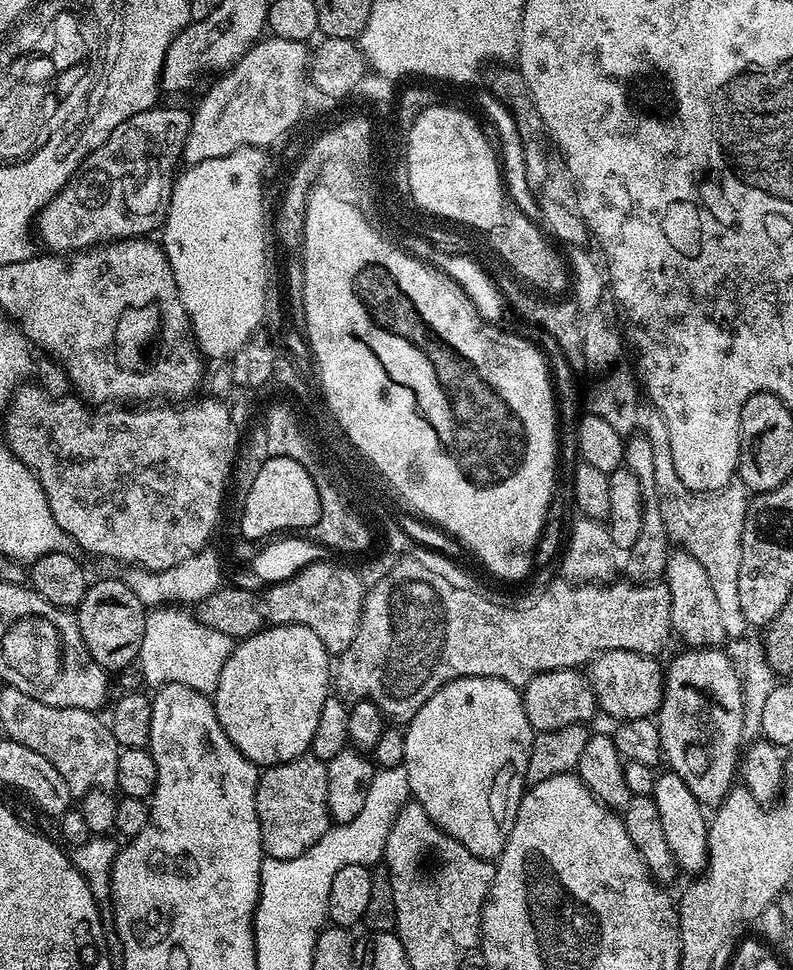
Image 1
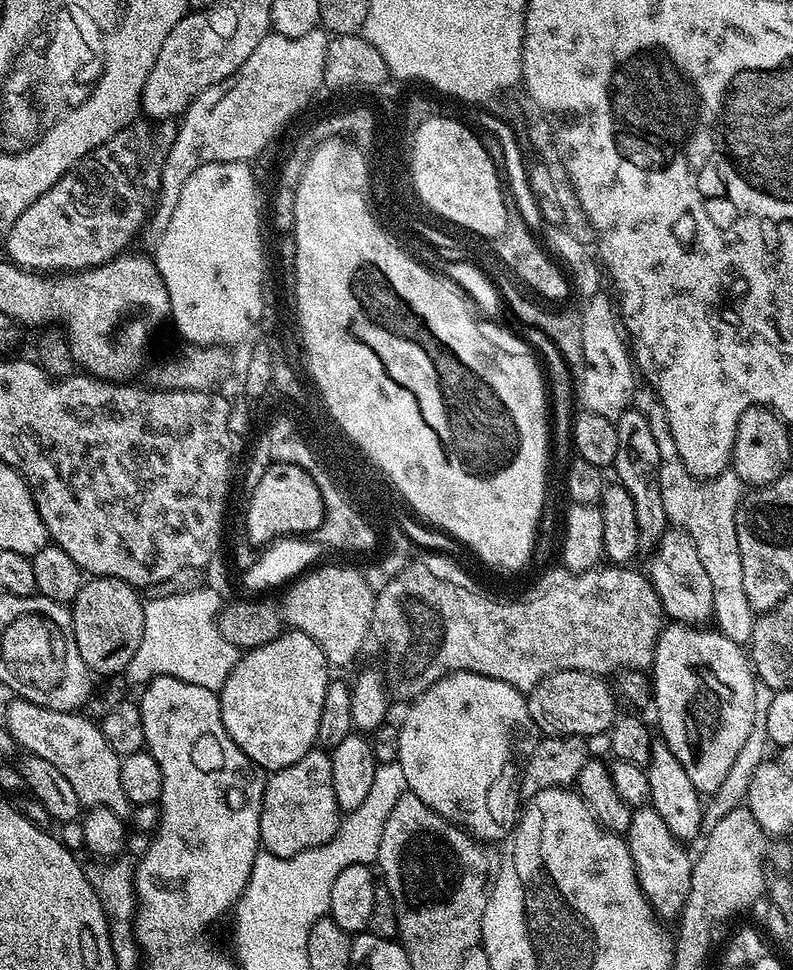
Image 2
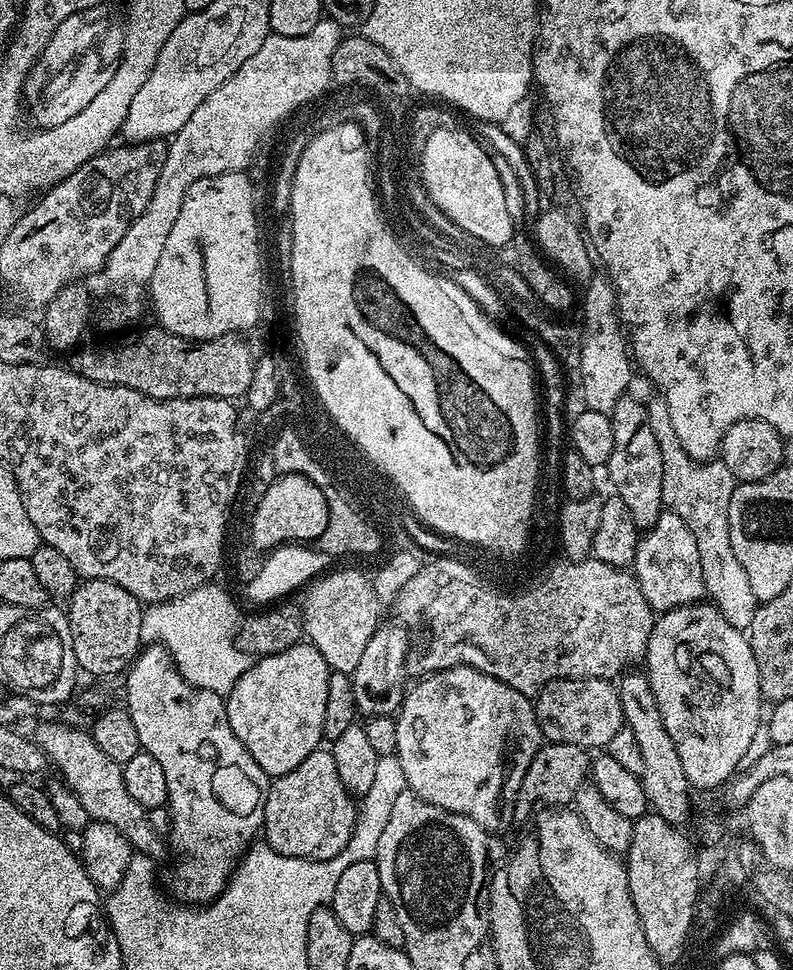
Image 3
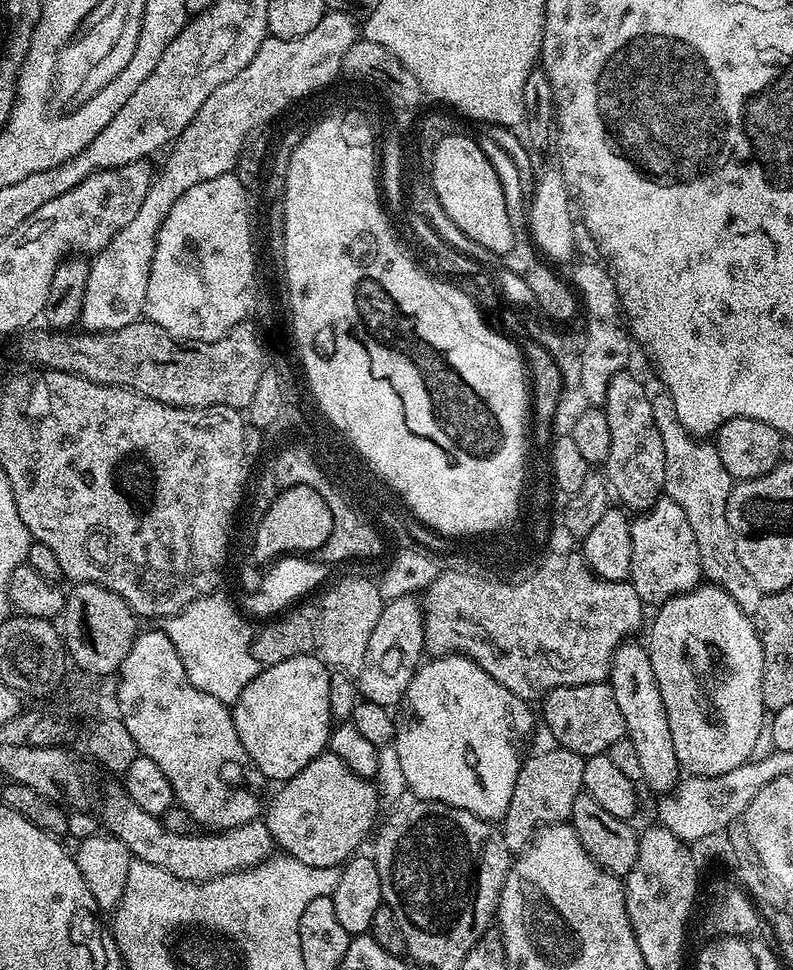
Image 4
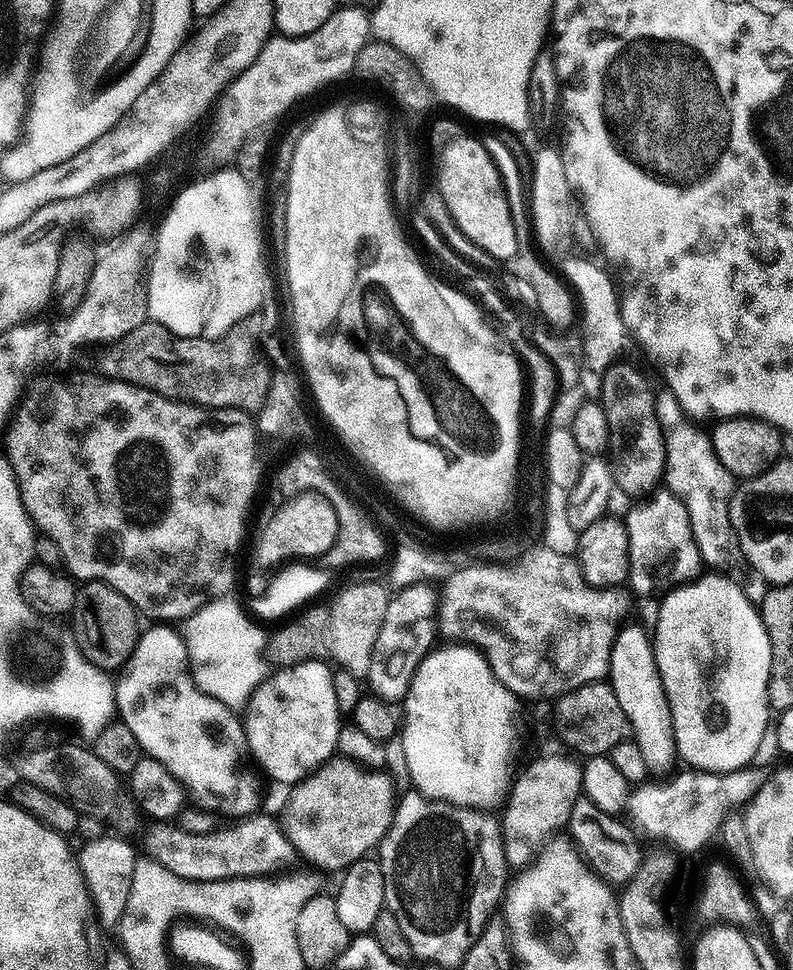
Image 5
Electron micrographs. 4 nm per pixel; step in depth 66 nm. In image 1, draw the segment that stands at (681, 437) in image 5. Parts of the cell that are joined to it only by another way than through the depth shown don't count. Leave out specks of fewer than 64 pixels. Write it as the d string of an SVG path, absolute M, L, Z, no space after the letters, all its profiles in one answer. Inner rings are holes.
M644 406L640 409L640 419L642 434L650 442L650 450L654 450L654 486L669 541L677 549L689 552L698 560L702 570L706 570L706 578L710 578L710 587L714 589L718 601L725 637L743 637L747 633L744 631L749 631L750 625L746 622L746 618L742 618L742 606L738 606L738 566L742 562L742 526L746 522L750 493L739 482L729 483L711 494L701 494L689 490L687 485L682 482L682 478L678 478L678 470L674 470L674 458L670 458L670 434L666 430L666 422L662 418L662 414L654 407Z

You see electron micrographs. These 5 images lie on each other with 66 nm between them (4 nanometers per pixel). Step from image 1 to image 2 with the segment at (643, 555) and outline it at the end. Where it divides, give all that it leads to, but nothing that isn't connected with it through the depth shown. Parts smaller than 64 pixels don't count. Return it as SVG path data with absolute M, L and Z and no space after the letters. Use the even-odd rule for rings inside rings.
M635 406L629 407L616 421L618 430L618 454L614 458L612 468L616 472L615 479L630 494L634 501L634 514L638 518L638 542L640 552L651 554L658 546L662 534L670 525L666 518L666 506L662 506L662 486L658 486L658 442L654 442L654 434L650 431L650 422Z

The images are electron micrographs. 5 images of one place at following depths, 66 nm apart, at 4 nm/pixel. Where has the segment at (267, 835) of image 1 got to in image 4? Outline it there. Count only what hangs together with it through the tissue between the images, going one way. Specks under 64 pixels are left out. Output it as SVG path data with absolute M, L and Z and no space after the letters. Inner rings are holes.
M330 750L315 756L294 778L279 785L272 805L266 808L266 823L275 845L298 862L306 862L308 868L335 868L343 865L357 851L356 848L369 836L377 825L376 796L378 789L371 779L358 776L350 771L346 762Z

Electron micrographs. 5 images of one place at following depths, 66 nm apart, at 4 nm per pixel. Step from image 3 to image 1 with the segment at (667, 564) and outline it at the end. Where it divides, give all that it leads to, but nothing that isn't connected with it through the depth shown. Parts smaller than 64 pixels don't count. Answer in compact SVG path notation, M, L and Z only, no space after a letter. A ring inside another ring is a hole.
M676 550L669 555L666 583L670 590L670 618L672 631L685 640L688 648L715 648L725 643L722 630L722 617L718 610L718 601L714 589L710 587L710 578L702 570L698 560L689 552Z

